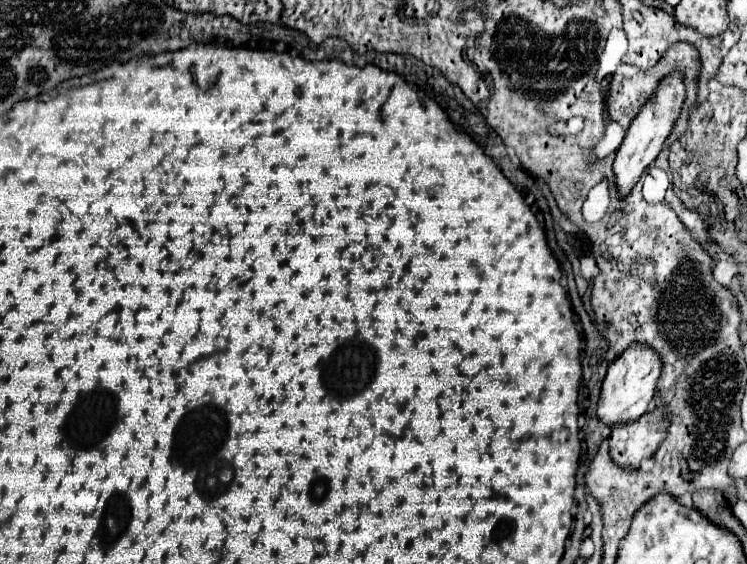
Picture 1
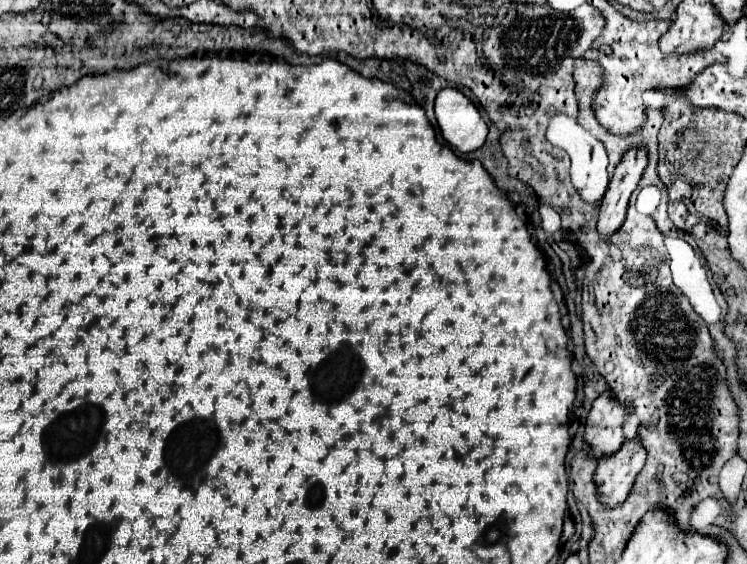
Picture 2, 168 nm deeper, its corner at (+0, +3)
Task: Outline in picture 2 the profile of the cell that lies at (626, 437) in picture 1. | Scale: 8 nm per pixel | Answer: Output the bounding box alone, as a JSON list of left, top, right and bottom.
[595,438,647,506]

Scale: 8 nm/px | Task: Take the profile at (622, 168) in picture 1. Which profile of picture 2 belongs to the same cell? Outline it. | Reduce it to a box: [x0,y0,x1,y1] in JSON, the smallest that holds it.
[597,146,647,238]

